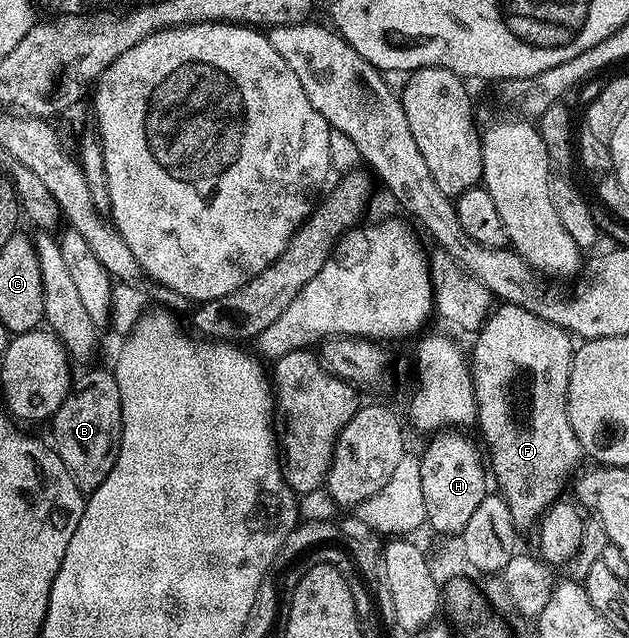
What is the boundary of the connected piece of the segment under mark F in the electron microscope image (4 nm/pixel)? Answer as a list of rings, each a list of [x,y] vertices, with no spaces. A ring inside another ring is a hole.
[[[503,303],[486,318],[474,339],[474,357],[472,353],[469,362],[474,379],[474,398],[478,404],[476,429],[482,432],[490,448],[488,469],[493,484],[494,481],[498,484],[497,492],[508,503],[508,511],[512,513],[515,526],[533,526],[543,511],[563,496],[562,484],[566,476],[573,471],[574,464],[584,457],[576,439],[576,431],[572,431],[566,406],[570,364],[576,345],[565,329],[523,307]]]

